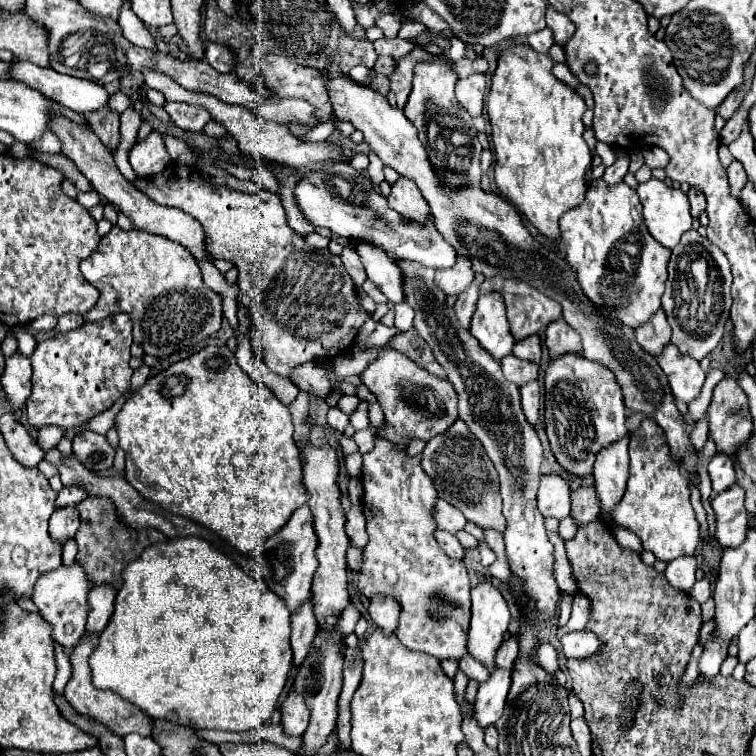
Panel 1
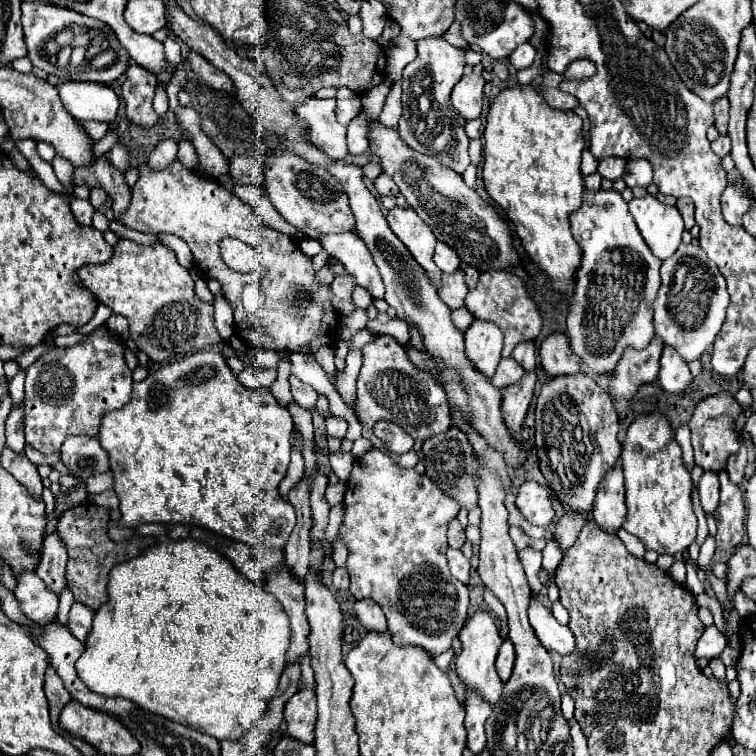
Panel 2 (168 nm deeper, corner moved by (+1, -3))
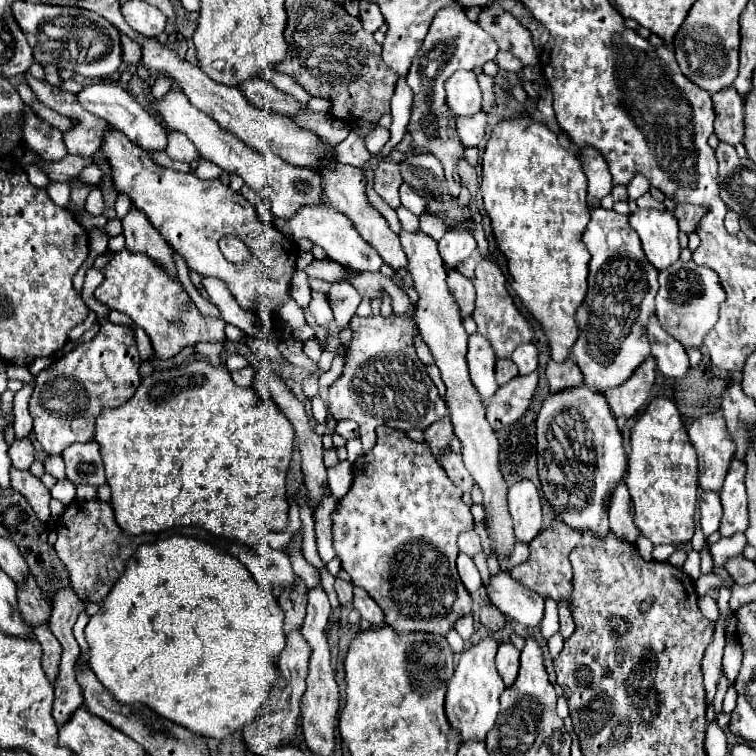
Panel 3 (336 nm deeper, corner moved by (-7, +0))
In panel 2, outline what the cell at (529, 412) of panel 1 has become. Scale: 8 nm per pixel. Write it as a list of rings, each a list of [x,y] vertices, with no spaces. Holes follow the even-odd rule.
[[[527,372],[517,384],[511,384],[503,390],[503,412],[505,412],[505,424],[513,428],[513,432],[523,430],[523,422],[529,410],[529,404],[533,400],[533,388],[535,388],[537,376],[535,372]]]

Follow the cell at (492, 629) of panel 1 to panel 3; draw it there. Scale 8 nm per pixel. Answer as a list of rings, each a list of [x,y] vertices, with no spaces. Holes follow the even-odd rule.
[[[485,637],[471,649],[463,651],[453,677],[447,681],[445,715],[449,725],[459,731],[461,745],[467,741],[485,741],[485,735],[493,729],[499,715],[499,697],[505,691],[505,685],[495,667],[497,647],[499,641],[495,641],[493,637]]]

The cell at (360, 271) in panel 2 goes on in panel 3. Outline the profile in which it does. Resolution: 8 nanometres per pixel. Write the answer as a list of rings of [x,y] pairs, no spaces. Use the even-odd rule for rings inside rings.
[[[313,203],[313,205],[303,205],[293,217],[291,217],[291,237],[295,241],[309,239],[311,243],[319,245],[329,259],[341,263],[343,267],[349,267],[353,271],[379,271],[383,259],[379,257],[379,253],[355,231],[353,223],[349,221],[349,217],[345,217],[343,213],[339,213],[337,209],[333,209],[329,203]]]

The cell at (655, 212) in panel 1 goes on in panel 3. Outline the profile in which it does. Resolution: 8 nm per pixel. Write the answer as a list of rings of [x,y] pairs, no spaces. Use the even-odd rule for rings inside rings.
[[[639,209],[629,217],[629,227],[641,237],[643,253],[655,269],[667,269],[679,259],[679,229],[667,209]]]

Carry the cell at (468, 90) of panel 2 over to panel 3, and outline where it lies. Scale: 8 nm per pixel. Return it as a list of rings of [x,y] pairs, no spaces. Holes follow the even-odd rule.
[[[457,71],[445,81],[445,103],[455,115],[481,111],[481,89],[473,71]]]

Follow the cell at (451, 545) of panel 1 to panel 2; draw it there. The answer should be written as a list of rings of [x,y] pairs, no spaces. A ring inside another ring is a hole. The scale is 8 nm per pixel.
[[[449,548],[447,550],[447,560],[449,560],[451,574],[457,580],[461,580],[463,584],[467,584],[467,580],[469,580],[469,560],[463,556],[463,552],[455,550],[455,548]]]

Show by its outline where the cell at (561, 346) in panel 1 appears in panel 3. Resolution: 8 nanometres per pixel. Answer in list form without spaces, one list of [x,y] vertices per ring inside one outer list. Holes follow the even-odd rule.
[[[567,359],[563,363],[549,361],[545,375],[547,375],[547,381],[549,381],[549,391],[551,393],[559,393],[563,389],[571,389],[571,387],[583,385],[581,371],[577,369],[577,365],[573,365],[571,359]]]

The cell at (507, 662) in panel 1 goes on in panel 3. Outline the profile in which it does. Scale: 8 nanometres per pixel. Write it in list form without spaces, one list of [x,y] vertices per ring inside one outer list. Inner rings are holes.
[[[501,643],[495,655],[495,665],[505,687],[511,687],[519,673],[519,649],[515,649],[513,643]]]

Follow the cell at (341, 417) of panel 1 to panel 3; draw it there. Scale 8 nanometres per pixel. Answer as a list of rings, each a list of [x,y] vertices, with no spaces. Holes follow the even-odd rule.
[[[339,421],[335,431],[337,431],[343,439],[347,439],[347,441],[359,437],[359,433],[357,433],[357,423],[353,423],[353,421]]]

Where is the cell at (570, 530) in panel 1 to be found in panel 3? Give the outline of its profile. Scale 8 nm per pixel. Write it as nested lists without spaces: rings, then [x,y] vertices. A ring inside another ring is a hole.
[[[559,603],[559,633],[563,641],[567,641],[573,633],[573,617],[571,617],[567,603]]]

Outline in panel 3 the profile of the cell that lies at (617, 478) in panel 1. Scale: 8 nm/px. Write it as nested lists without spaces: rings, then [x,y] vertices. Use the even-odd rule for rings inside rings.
[[[623,481],[617,485],[613,493],[613,501],[609,507],[609,521],[611,521],[613,535],[617,535],[621,541],[635,545],[639,537],[639,529],[633,523],[633,503]]]

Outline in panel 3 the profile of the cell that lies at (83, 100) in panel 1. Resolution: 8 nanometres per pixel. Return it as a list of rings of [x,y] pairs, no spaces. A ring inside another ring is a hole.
[[[93,83],[89,87],[85,87],[79,95],[79,103],[93,115],[105,119],[113,129],[125,133],[129,137],[131,143],[139,145],[143,151],[149,151],[149,153],[155,153],[155,151],[165,151],[167,147],[167,131],[161,123],[157,123],[157,119],[147,113],[123,87],[115,85],[115,83]]]

